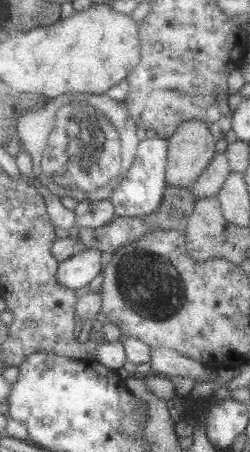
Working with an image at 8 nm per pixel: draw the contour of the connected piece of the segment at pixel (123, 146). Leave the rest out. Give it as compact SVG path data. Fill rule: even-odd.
M64 94L50 99L38 111L24 111L16 122L23 147L38 162L33 180L47 186L60 198L69 196L78 202L110 199L113 192L109 187L111 178L122 180L126 176L139 146L137 127L130 118L128 106L106 94ZM50 126L52 130L66 130L66 136L52 136ZM68 142L72 150L66 150Z

